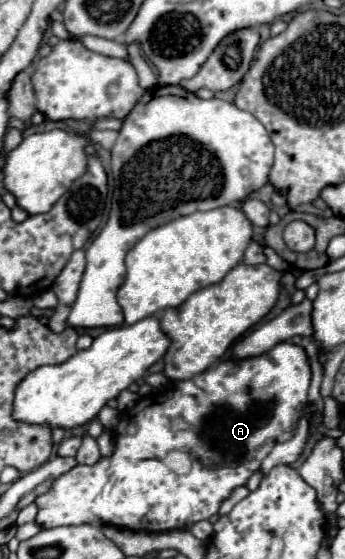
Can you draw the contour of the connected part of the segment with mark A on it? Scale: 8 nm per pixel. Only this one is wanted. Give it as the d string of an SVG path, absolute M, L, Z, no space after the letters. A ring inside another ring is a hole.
M280 342L262 356L240 362L220 362L190 380L176 382L166 394L140 400L120 414L120 422L114 430L116 450L110 458L100 458L94 466L78 464L68 476L60 476L46 494L36 498L36 522L42 528L66 524L102 526L108 522L128 530L146 532L146 528L150 528L154 532L166 532L174 528L186 530L200 520L208 520L216 514L222 500L226 500L234 488L244 486L260 468L260 462L276 440L280 440L284 432L286 438L294 434L300 414L308 404L310 378L312 368L306 350L292 342ZM172 450L182 450L192 456L192 470L188 474L178 476L166 468L164 458Z

